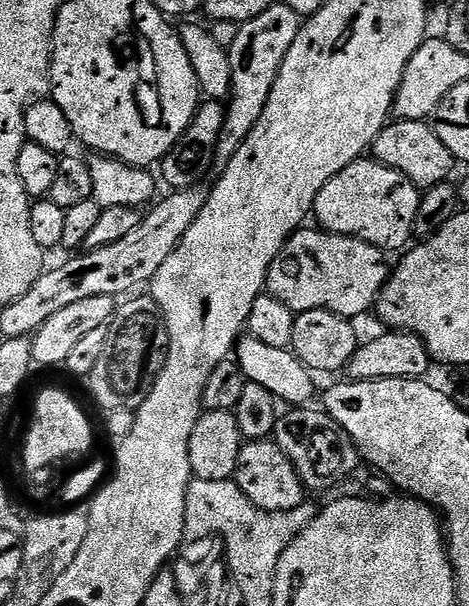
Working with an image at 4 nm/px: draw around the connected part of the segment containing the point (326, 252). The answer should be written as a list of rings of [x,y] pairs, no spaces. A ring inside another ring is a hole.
[[[303,227],[293,233],[287,239],[280,255],[276,255],[266,280],[269,296],[280,299],[280,303],[284,303],[284,307],[288,307],[296,315],[304,311],[327,309],[337,317],[355,319],[354,317],[368,312],[369,309],[371,312],[377,306],[378,296],[382,294],[382,288],[386,286],[392,272],[391,266],[386,266],[387,254],[372,243],[364,243],[355,237],[345,237],[339,233],[327,233],[318,227],[313,228]]]

